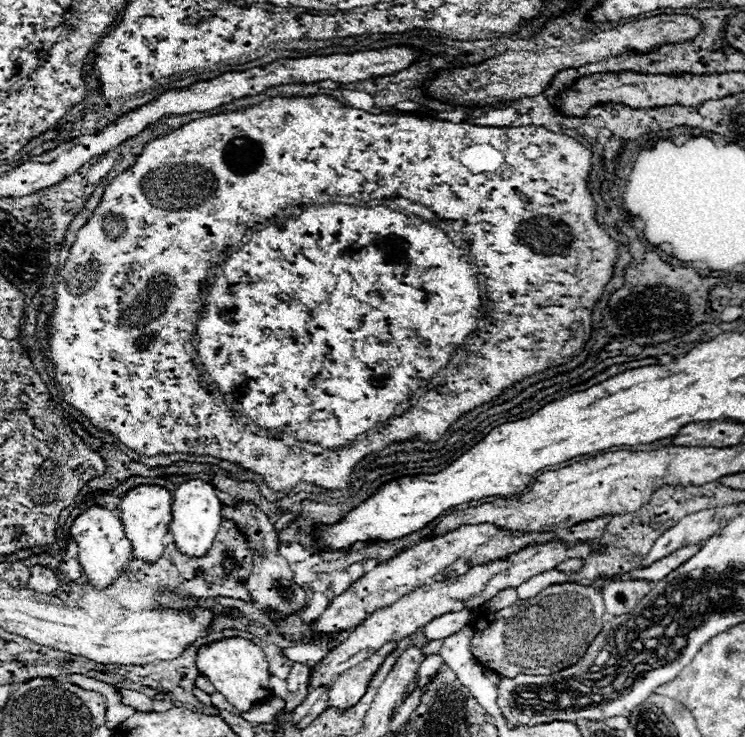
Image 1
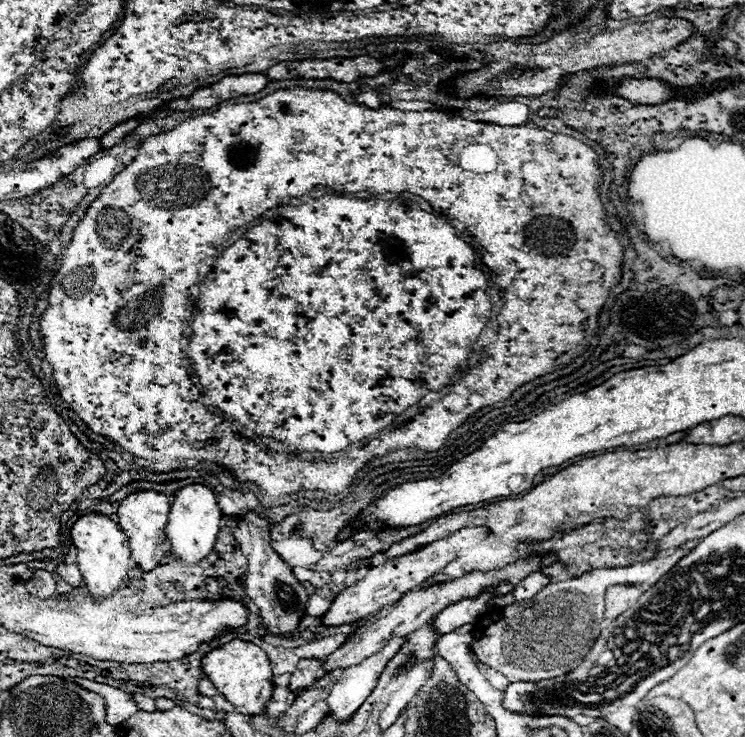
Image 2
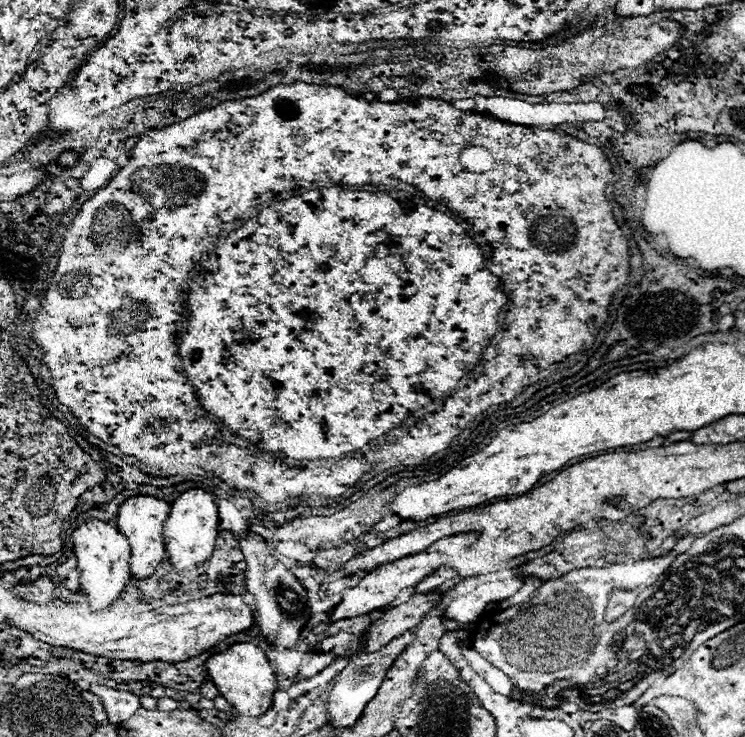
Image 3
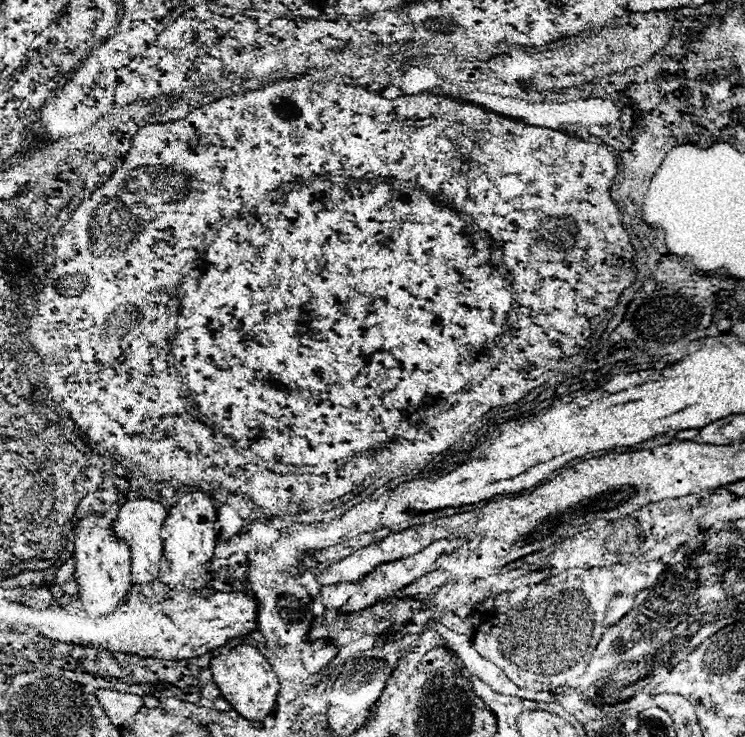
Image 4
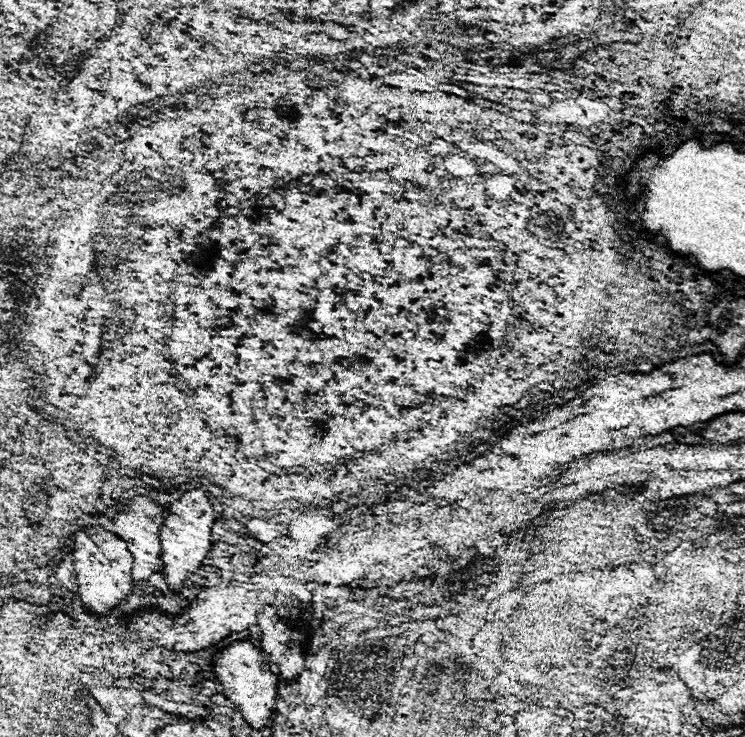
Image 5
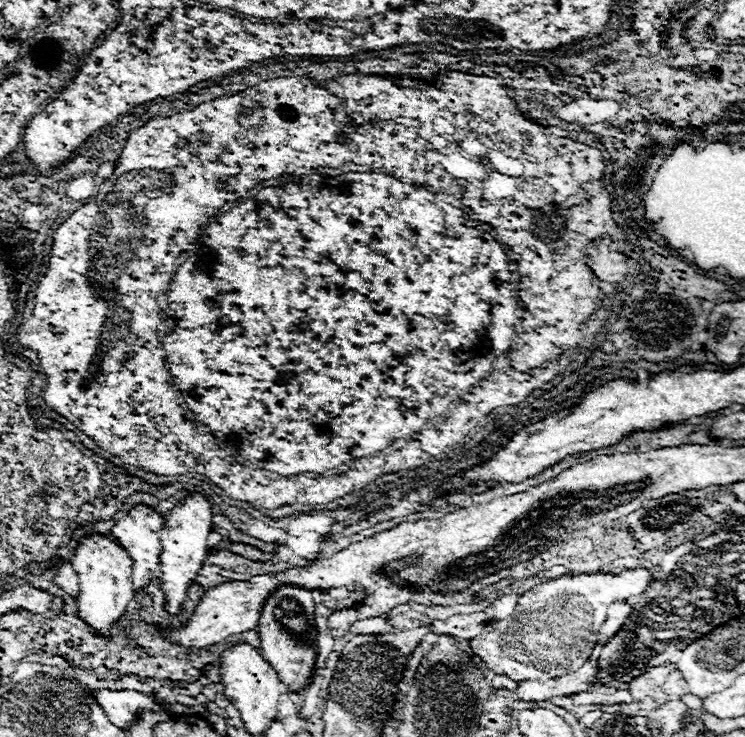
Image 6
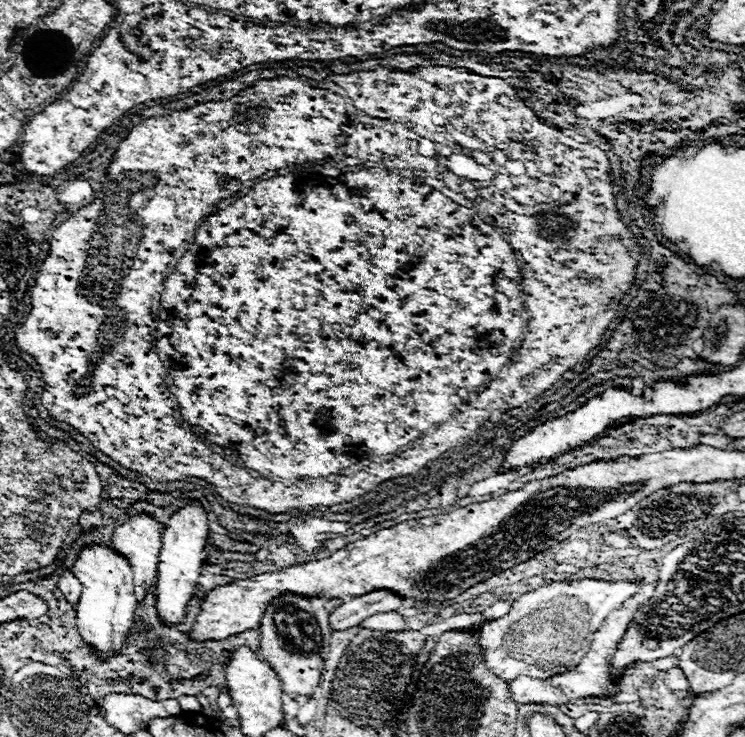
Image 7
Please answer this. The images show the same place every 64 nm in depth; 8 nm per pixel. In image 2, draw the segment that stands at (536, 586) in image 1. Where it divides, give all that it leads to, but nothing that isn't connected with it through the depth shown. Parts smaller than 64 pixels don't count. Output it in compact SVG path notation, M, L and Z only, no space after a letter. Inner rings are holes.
M534 572L532 576L526 576L514 590L514 600L516 602L522 602L522 600L528 600L532 596L536 596L546 584L550 582L548 576L544 576L542 572Z

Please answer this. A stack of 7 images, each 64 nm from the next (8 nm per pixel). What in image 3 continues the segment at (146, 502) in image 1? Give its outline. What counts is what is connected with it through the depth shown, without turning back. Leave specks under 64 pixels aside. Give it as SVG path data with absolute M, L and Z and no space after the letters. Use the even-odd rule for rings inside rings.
M134 496L128 498L116 516L116 528L120 534L128 538L131 546L130 569L134 578L148 578L154 574L158 564L164 556L164 542L162 542L162 526L168 518L170 504L164 500L158 500L154 496Z

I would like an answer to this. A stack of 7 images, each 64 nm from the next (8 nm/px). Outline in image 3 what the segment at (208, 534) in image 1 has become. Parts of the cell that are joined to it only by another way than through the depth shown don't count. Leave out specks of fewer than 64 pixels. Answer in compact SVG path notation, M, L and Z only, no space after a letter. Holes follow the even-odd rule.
M192 488L192 490L186 490L184 494L180 494L172 502L168 520L164 522L162 538L164 538L164 546L166 546L166 556L174 568L186 570L194 564L198 566L198 564L206 562L212 556L214 544L218 538L218 508L214 504L214 496L200 488Z

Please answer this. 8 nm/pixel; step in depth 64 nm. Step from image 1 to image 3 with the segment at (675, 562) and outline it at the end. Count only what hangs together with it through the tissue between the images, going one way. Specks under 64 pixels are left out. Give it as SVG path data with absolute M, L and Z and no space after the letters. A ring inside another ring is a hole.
M676 554L608 568L580 568L560 578L546 580L534 594L504 612L486 614L476 622L472 648L490 664L508 674L514 686L542 690L554 680L570 680L586 664L594 640L594 626L604 622L604 608L612 590L636 590L652 586L668 570Z

